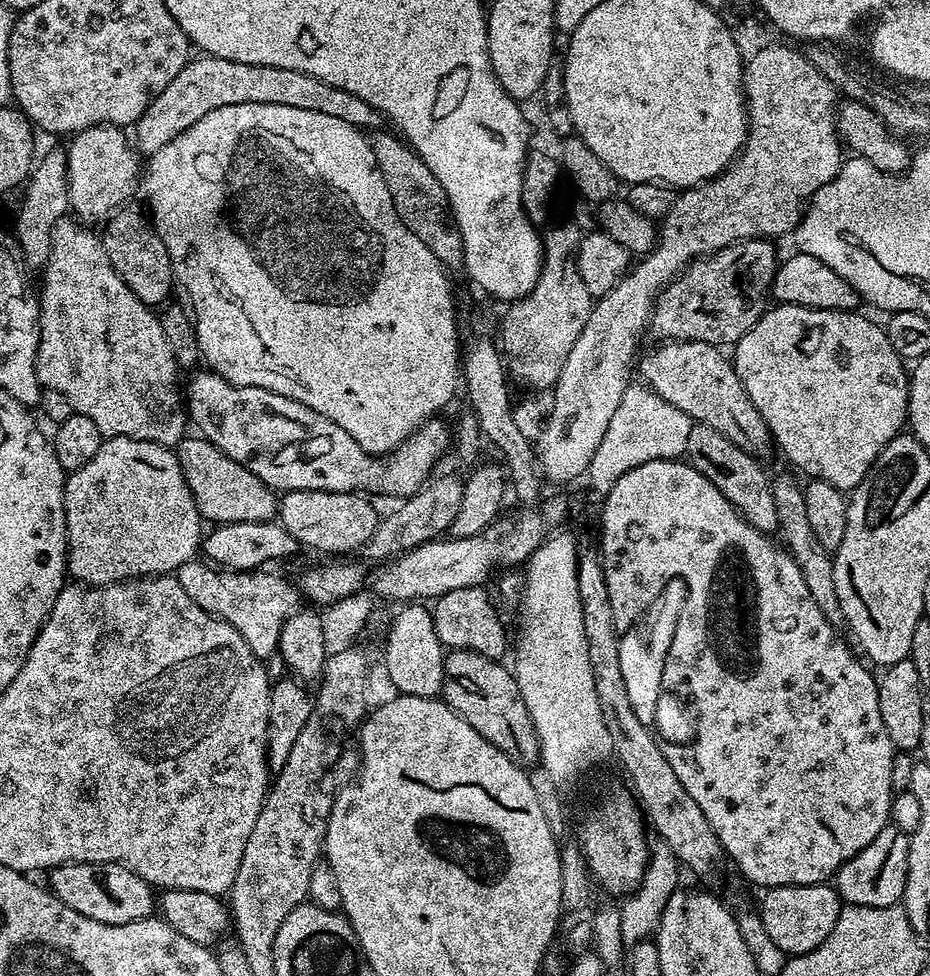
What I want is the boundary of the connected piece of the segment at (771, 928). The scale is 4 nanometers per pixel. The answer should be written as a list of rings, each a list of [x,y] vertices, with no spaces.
[[[831,883],[822,884],[787,884],[767,889],[760,900],[758,911],[766,934],[789,957],[801,956],[826,942],[838,922],[842,907],[840,895]]]

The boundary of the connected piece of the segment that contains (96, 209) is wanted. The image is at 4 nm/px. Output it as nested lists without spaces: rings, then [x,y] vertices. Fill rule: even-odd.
[[[99,124],[71,137],[72,145],[66,148],[68,203],[73,213],[80,212],[81,221],[107,221],[117,209],[131,201],[128,199],[136,188],[136,179],[142,176],[142,156],[134,147],[129,133],[127,136],[124,132],[127,131],[123,127],[114,124]],[[84,176],[93,176],[93,180],[84,184]]]

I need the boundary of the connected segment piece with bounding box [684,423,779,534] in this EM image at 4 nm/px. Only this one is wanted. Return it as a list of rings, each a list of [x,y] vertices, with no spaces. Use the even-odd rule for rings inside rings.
[[[693,423],[690,430],[690,438],[686,442],[684,451],[687,463],[700,471],[740,512],[740,516],[750,526],[754,526],[760,532],[769,534],[775,533],[779,529],[778,509],[774,504],[774,494],[772,493],[772,480],[764,473],[764,468],[757,457],[751,456],[746,450],[734,446],[726,434],[714,430],[714,426]]]

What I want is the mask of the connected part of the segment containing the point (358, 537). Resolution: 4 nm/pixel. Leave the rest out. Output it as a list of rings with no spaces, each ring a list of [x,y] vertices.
[[[302,490],[286,492],[278,500],[278,522],[296,539],[297,545],[316,552],[359,553],[369,542],[382,516],[376,513],[367,495],[358,492],[323,492]]]

